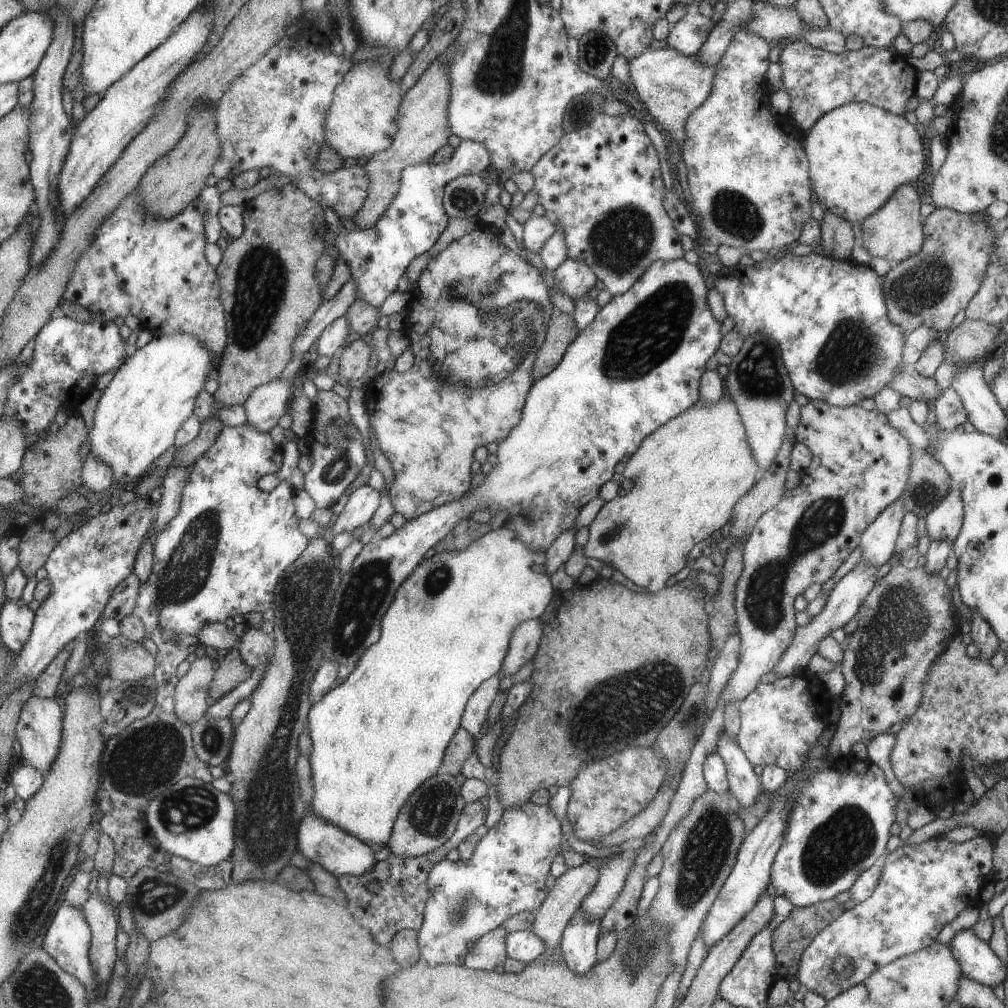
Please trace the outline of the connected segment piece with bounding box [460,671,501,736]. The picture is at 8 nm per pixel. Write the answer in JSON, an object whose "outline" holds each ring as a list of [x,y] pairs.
{"outline":[[[497,671],[491,678],[483,681],[482,685],[475,690],[473,696],[467,701],[465,712],[462,713],[461,725],[471,736],[479,732],[479,728],[486,720],[487,710],[498,691],[497,685],[501,679],[501,674]]]}

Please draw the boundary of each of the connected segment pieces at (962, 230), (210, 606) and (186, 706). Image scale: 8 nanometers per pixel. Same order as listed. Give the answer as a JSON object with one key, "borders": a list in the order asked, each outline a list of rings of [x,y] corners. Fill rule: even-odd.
{"borders":[[[[936,208],[927,216],[926,226],[923,226],[923,242],[915,256],[909,256],[891,267],[883,276],[882,288],[885,295],[887,318],[891,322],[910,333],[917,327],[934,328],[936,331],[945,331],[949,328],[951,319],[959,310],[963,310],[973,294],[977,292],[983,282],[985,268],[989,264],[989,250],[993,244],[995,233],[989,228],[990,223],[984,212],[958,213],[951,208]]],[[[243,422],[243,424],[239,426],[222,427],[221,430],[219,430],[218,438],[215,438],[214,444],[211,445],[201,457],[195,459],[195,462],[193,462],[188,469],[188,475],[186,476],[186,481],[180,496],[177,516],[173,516],[173,518],[169,520],[169,524],[167,524],[165,528],[161,528],[161,530],[151,538],[153,539],[153,570],[151,570],[147,582],[140,584],[139,594],[137,594],[137,600],[135,600],[135,606],[131,612],[134,617],[141,619],[148,634],[153,632],[157,626],[161,626],[161,628],[169,628],[169,630],[175,630],[175,632],[195,635],[197,630],[203,628],[205,624],[211,624],[211,622],[223,623],[227,618],[232,618],[237,616],[237,614],[244,616],[249,613],[263,613],[271,606],[271,596],[273,596],[273,592],[275,592],[275,586],[277,586],[277,580],[279,580],[283,568],[287,568],[287,566],[303,552],[306,544],[309,542],[306,535],[299,531],[299,520],[297,520],[295,514],[293,514],[291,486],[285,484],[285,481],[281,481],[274,486],[270,492],[261,492],[261,490],[255,486],[255,482],[257,482],[261,476],[265,476],[265,474],[275,475],[279,468],[281,468],[281,448],[271,442],[269,432],[261,432],[261,430],[257,430],[255,426],[249,426],[247,422]]],[[[209,652],[205,656],[196,657],[187,673],[178,678],[174,690],[174,710],[181,722],[190,725],[205,715],[208,707],[205,698],[215,666],[216,658]]]]}

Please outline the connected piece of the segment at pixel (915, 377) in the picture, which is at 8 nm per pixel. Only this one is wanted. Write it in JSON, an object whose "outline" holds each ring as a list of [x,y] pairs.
{"outline":[[[912,368],[901,372],[899,378],[889,380],[887,387],[899,392],[901,396],[908,396],[912,400],[921,400],[930,406],[939,398],[942,391],[937,386],[935,378],[923,378]]]}

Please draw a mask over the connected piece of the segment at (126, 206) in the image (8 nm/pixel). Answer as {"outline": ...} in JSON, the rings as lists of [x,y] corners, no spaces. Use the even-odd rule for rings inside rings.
{"outline":[[[133,188],[119,204],[119,208],[109,218],[105,218],[105,222],[97,230],[93,244],[79,258],[62,300],[80,303],[95,320],[101,318],[105,322],[119,316],[124,319],[128,314],[133,314],[139,319],[141,329],[150,331],[154,336],[173,336],[181,332],[191,334],[199,342],[203,342],[207,350],[211,350],[211,356],[215,358],[215,364],[218,364],[226,346],[226,315],[219,300],[217,275],[203,256],[206,239],[203,214],[206,214],[207,206],[197,197],[183,212],[171,216],[169,220],[153,218],[139,206],[137,189]]]}

